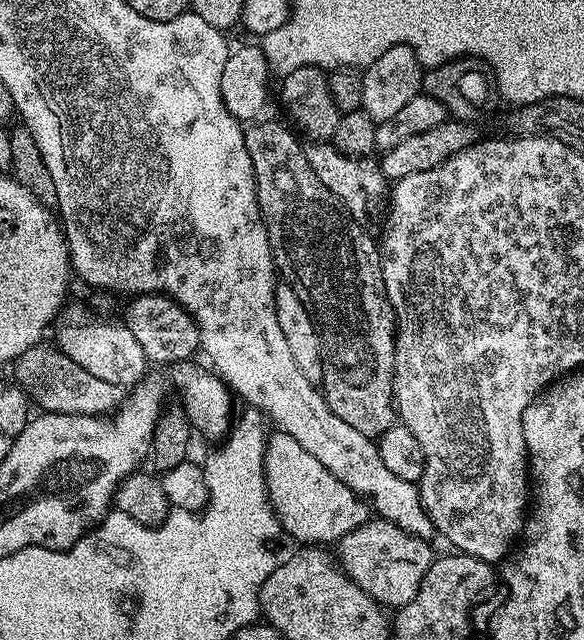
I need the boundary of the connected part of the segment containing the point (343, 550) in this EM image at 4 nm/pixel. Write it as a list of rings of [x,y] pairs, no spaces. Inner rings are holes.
[[[371,518],[337,541],[336,559],[347,578],[356,582],[364,594],[387,609],[397,610],[416,598],[416,590],[420,590],[428,566],[432,566],[436,558],[430,546],[430,540],[413,536],[387,520]]]

